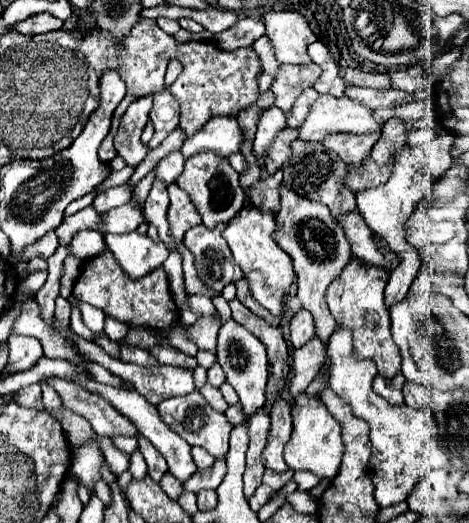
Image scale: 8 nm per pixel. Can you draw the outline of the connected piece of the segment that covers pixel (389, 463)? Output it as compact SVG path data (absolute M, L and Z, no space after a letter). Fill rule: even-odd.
M336 326L330 338L328 358L332 360L328 386L336 396L352 406L356 418L364 420L370 426L372 456L368 464L368 476L376 486L376 502L380 506L392 506L406 500L406 496L410 496L410 492L414 490L418 478L422 478L432 468L444 468L448 464L448 458L442 454L438 444L438 428L432 414L424 408L408 408L406 404L392 406L372 390L373 380L378 374L376 364L372 360L358 360L352 356L350 330Z

